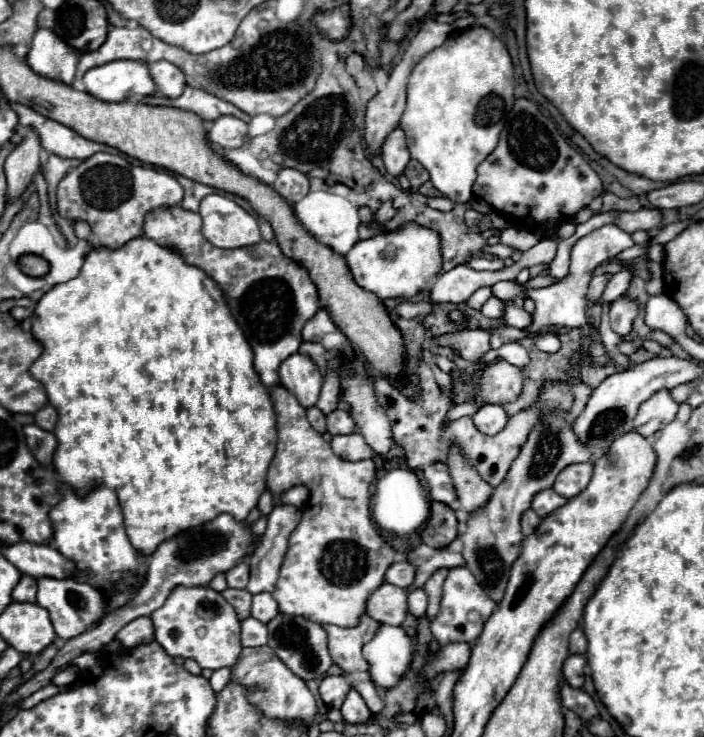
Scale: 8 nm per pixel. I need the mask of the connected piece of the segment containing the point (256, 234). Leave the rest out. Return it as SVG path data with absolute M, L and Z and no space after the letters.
M226 196L202 198L200 216L204 238L218 248L240 248L262 240L256 218Z

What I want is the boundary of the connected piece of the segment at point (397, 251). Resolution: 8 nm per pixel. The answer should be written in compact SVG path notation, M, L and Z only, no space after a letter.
M408 224L396 232L378 234L370 240L360 240L346 254L346 264L354 282L376 294L378 298L408 298L424 288L442 266L440 262L440 240L434 230Z

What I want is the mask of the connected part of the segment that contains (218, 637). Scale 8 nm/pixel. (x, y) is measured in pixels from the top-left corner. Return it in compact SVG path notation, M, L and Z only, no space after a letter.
M176 586L164 606L150 614L156 630L156 642L170 654L180 658L192 658L200 668L232 668L242 652L240 644L240 620L234 608L222 598L220 592L208 586Z

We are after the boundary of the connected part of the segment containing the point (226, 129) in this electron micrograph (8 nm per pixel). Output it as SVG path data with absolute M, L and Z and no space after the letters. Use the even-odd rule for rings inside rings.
M220 116L216 118L208 128L208 140L214 144L220 144L226 150L240 148L246 138L246 124L234 116Z

